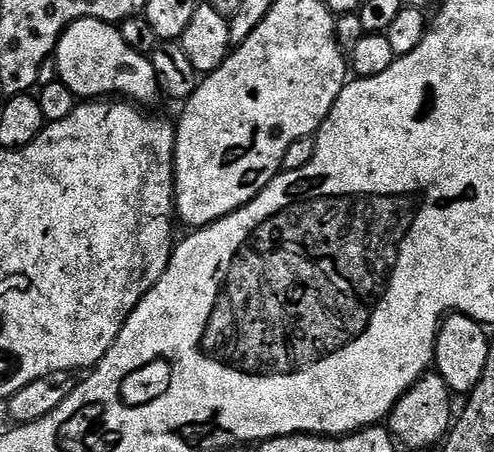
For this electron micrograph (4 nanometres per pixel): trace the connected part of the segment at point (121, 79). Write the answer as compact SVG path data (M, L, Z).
M74 20L59 39L59 45L53 53L58 68L58 79L77 98L122 98L127 102L134 102L139 106L147 106L154 96L160 95L159 83L155 77L155 71L148 57L137 54L125 38L121 38L118 27L106 24L104 20Z

